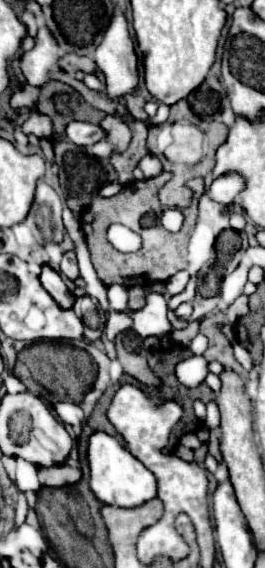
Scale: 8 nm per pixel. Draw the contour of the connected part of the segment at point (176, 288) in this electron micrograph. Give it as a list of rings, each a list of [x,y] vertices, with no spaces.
[[[179,271],[179,273],[175,273],[171,279],[165,281],[165,287],[167,287],[167,291],[169,291],[171,295],[177,295],[177,293],[181,293],[181,291],[185,289],[187,281],[189,281],[189,273],[187,273],[187,271]]]

